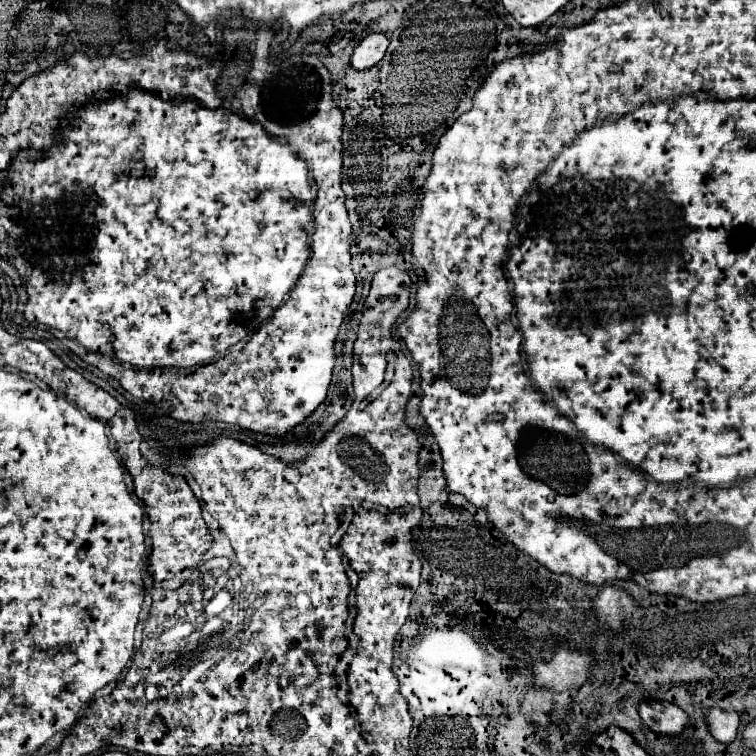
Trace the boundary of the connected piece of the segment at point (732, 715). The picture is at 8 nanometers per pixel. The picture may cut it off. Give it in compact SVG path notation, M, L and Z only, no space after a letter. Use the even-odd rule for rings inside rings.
M718 707L708 709L706 721L708 721L710 733L720 743L732 743L736 739L738 727L740 727L740 715L736 711L724 711Z

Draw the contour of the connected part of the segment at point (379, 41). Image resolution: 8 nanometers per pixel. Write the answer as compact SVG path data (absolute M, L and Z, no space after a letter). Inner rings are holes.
M376 33L376 35L368 35L366 39L362 39L362 43L354 49L354 55L352 55L352 69L356 71L366 71L374 65L378 65L386 53L386 47L388 47L388 37L382 35L382 33Z

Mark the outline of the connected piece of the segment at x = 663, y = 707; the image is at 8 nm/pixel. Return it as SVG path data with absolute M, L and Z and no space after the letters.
M644 701L640 705L640 717L652 731L664 735L680 735L690 727L686 711L668 701Z

